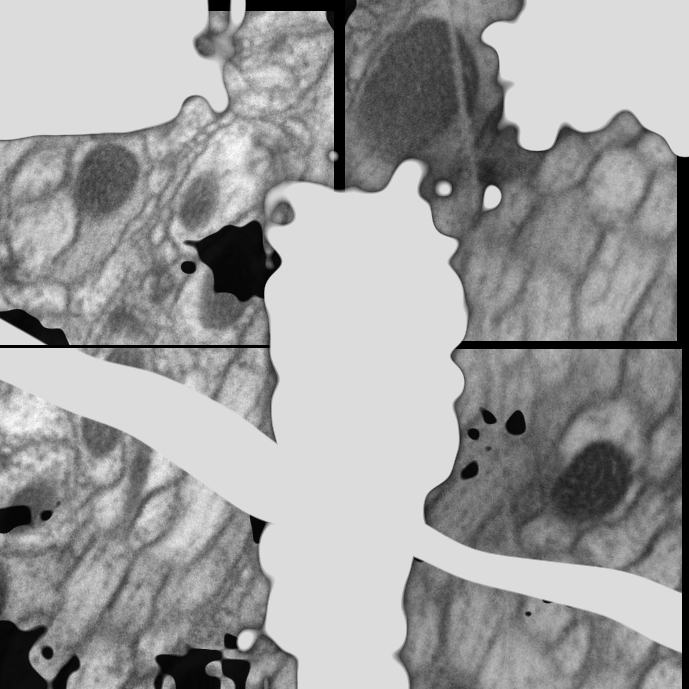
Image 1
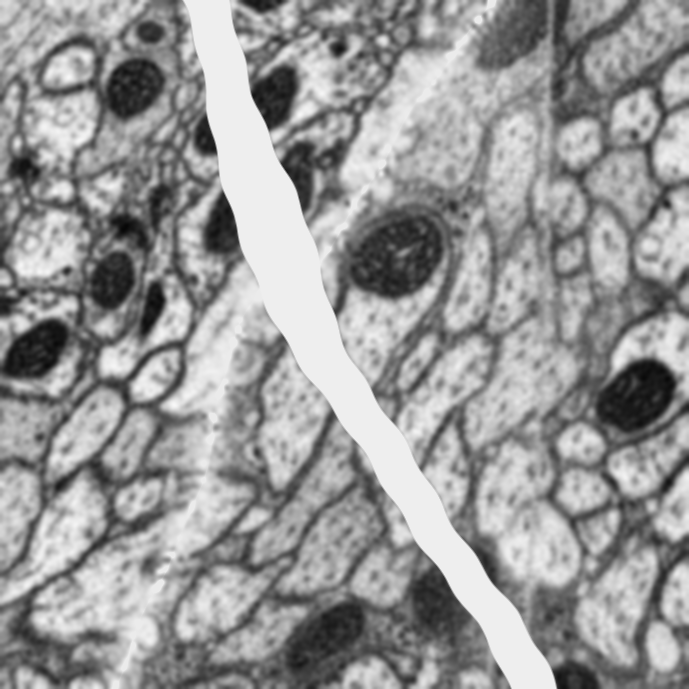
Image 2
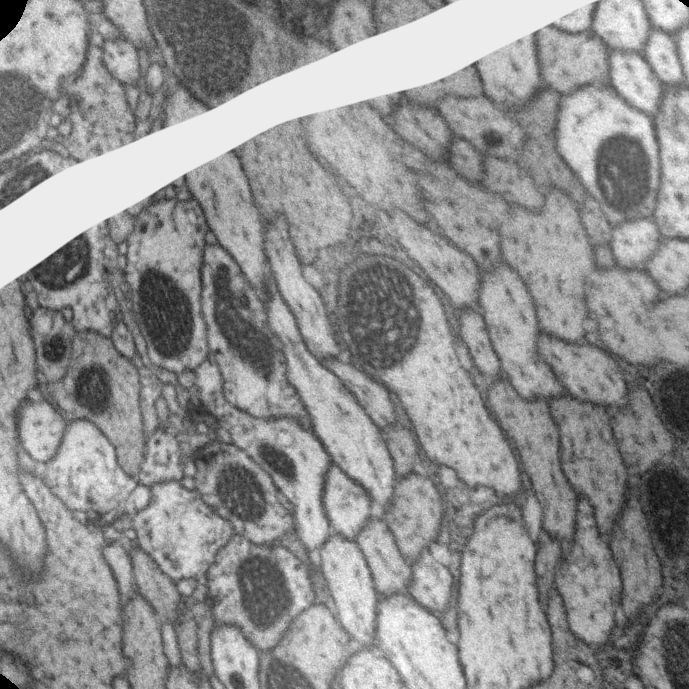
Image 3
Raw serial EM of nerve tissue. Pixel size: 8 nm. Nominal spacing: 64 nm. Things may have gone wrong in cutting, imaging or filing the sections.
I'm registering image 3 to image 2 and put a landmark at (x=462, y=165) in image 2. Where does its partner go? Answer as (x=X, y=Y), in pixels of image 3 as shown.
(x=335, y=210)

